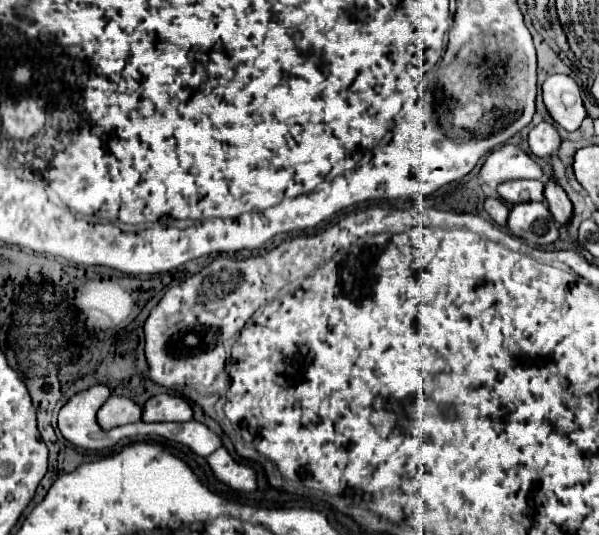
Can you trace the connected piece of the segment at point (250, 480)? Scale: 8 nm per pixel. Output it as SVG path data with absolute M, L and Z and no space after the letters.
M218 448L206 460L212 472L216 474L216 478L228 484L232 490L252 492L256 488L256 470L250 464L242 464L234 460L226 448Z

